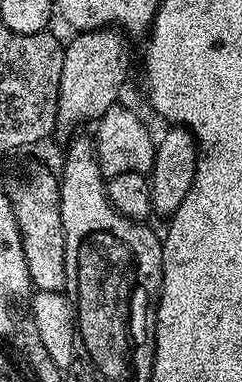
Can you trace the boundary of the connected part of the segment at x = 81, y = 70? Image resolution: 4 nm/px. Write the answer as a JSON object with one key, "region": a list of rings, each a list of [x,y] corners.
{"region":[[[117,28],[82,30],[64,43],[63,76],[59,76],[57,125],[63,131],[73,130],[84,122],[101,118],[107,108],[118,101],[125,77],[129,74],[129,46],[126,35]]]}

